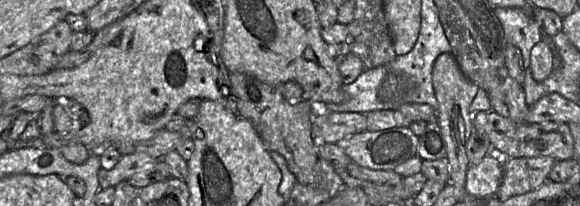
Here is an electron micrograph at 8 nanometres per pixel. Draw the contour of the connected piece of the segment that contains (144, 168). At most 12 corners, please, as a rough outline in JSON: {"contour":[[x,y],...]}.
{"contour":[[144,152],[123,155],[98,172],[101,189],[136,174],[157,171],[158,160]]}

